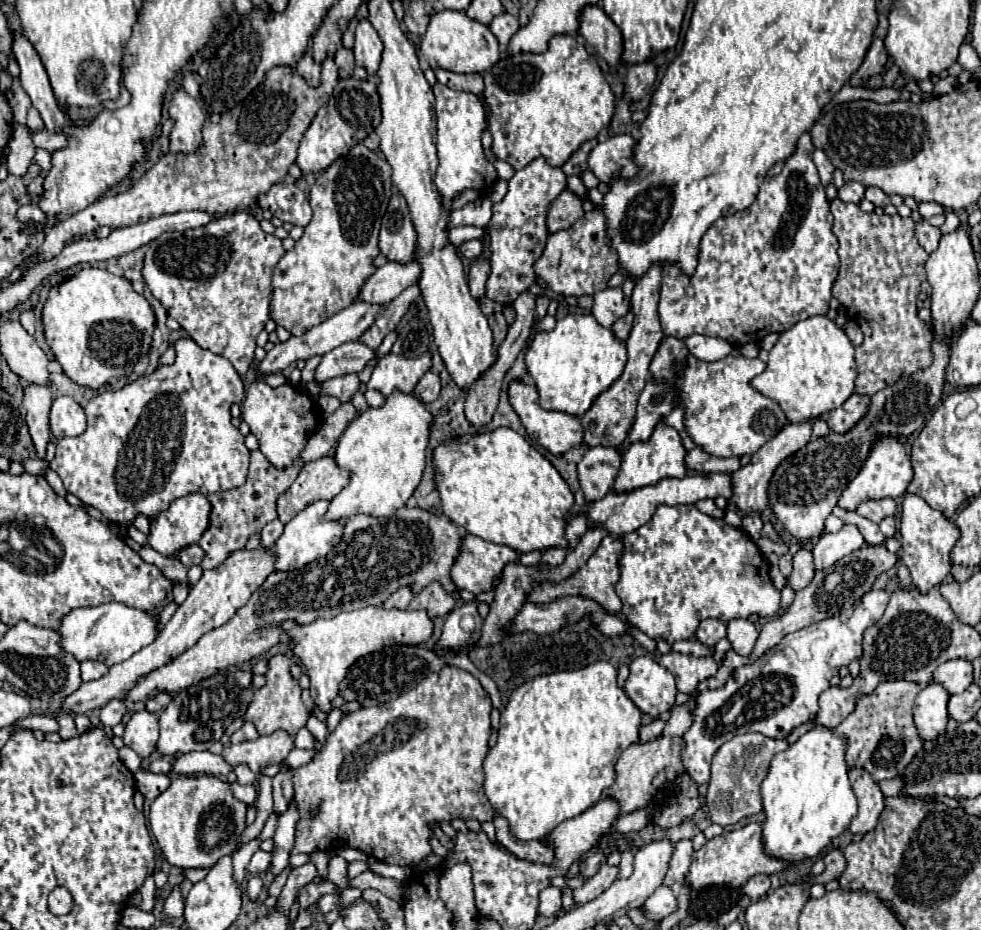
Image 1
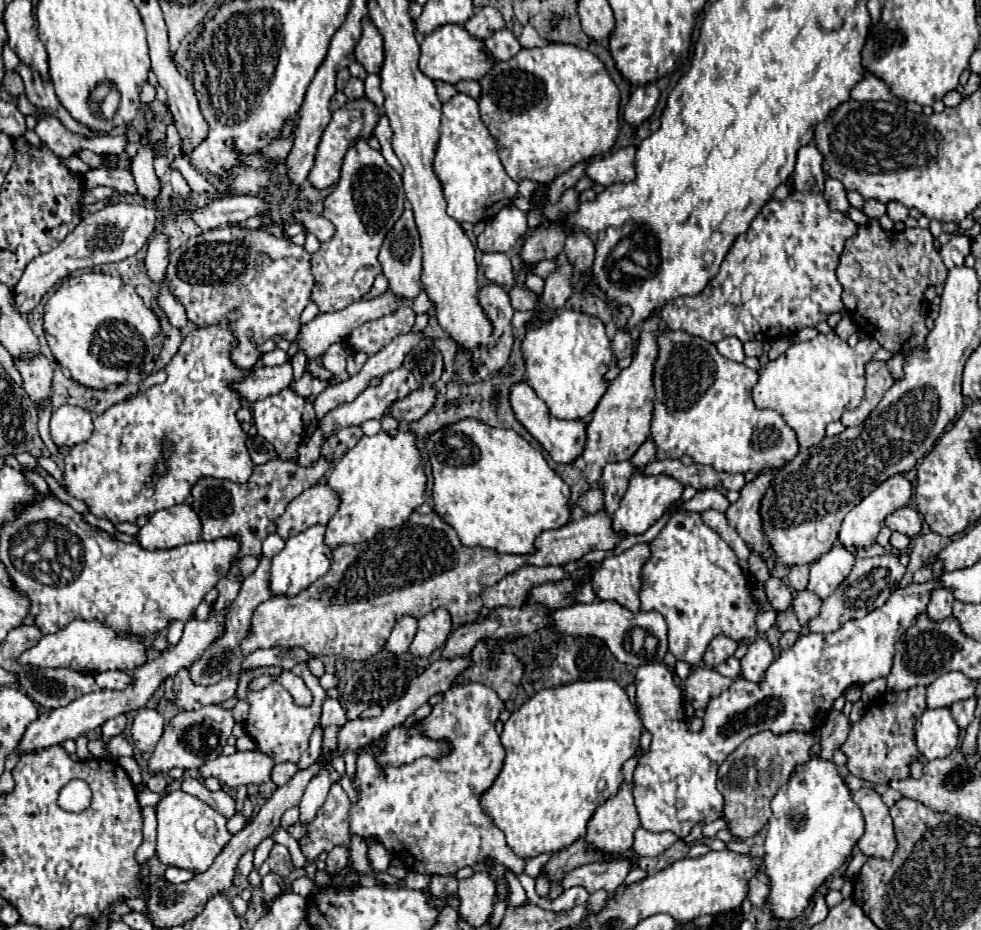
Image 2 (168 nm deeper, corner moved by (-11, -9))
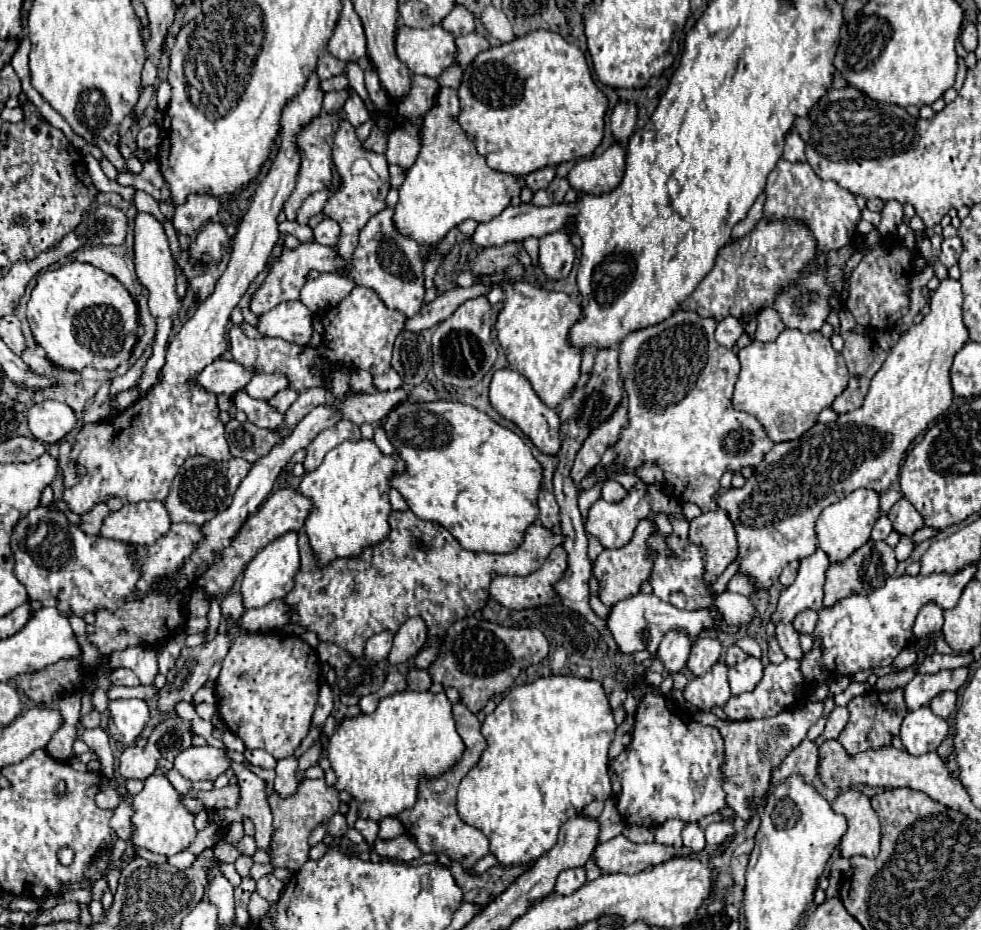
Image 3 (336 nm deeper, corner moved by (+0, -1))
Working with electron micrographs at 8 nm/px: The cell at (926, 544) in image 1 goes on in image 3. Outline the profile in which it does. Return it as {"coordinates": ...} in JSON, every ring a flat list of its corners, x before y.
{"coordinates":[[928,603,920,609,916,623,914,623,914,639,922,639,926,635,934,635,942,629,942,611,934,603]]}

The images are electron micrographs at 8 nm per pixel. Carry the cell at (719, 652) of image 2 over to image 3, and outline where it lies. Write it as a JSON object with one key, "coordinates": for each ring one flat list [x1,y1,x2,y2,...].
{"coordinates":[[698,637,690,645,690,657,688,657,686,667,692,671,694,677,700,677,706,671,710,671,714,663,718,663,720,655,722,655,722,645,718,639]]}

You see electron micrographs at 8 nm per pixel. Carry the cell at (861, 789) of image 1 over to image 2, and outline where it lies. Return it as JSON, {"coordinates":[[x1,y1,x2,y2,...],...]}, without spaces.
{"coordinates":[[861,787,853,793,855,803,861,807,865,817,865,835,857,847,867,857,889,859,895,853,895,835,889,807,881,801,881,795,871,787]]}

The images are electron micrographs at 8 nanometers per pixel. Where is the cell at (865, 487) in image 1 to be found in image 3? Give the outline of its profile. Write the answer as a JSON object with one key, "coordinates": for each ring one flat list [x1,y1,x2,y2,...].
{"coordinates":[[856,489,850,495,846,495,842,501,826,507,820,513,814,531,818,539,818,549,822,549,828,555,830,563,842,563,870,539,872,525,876,523,876,515,880,513,878,501,880,501,880,495,876,491]]}

